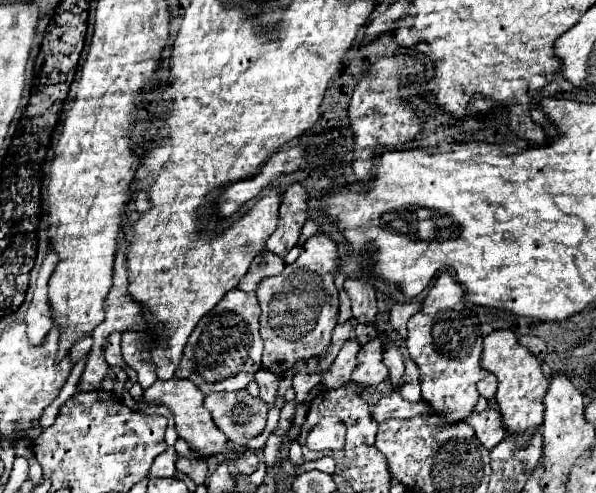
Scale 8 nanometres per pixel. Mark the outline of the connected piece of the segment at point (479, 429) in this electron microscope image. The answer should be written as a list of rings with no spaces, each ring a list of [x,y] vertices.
[[[485,409],[481,413],[471,413],[467,419],[465,419],[475,431],[477,439],[481,441],[481,445],[485,449],[493,449],[501,439],[507,437],[507,431],[503,427],[503,421],[501,421],[501,413],[499,411],[491,411],[491,409]]]

